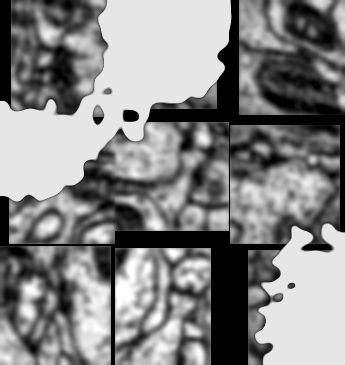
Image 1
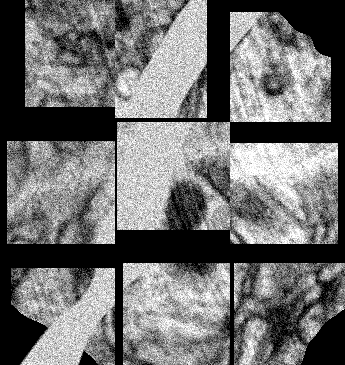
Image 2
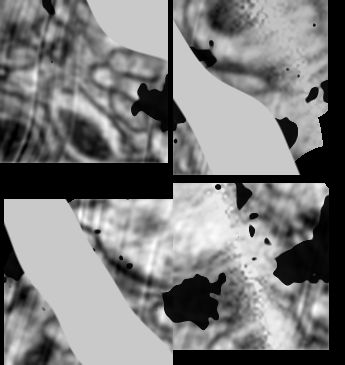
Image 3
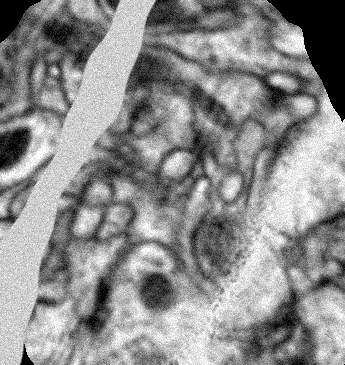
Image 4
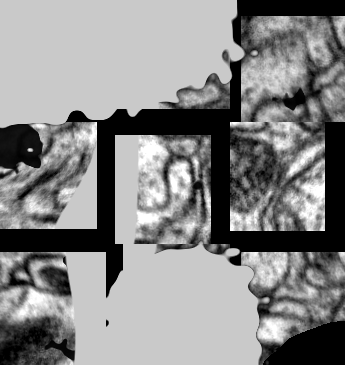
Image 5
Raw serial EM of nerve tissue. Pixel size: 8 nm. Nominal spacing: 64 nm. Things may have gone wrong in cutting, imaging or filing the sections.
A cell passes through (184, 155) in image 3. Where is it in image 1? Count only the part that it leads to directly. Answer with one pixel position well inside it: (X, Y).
(194, 355)

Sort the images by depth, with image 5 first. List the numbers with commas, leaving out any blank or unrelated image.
5, 4, 3, 2, 1

